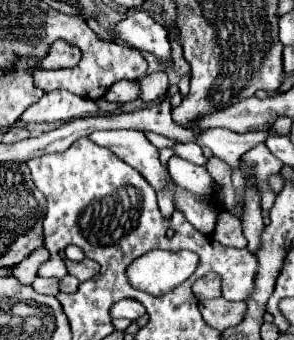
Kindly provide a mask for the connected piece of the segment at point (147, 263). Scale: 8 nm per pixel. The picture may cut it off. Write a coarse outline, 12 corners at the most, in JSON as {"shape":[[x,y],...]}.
{"shape":[[153,250],[131,264],[139,290],[161,294],[195,272],[199,256]]}

